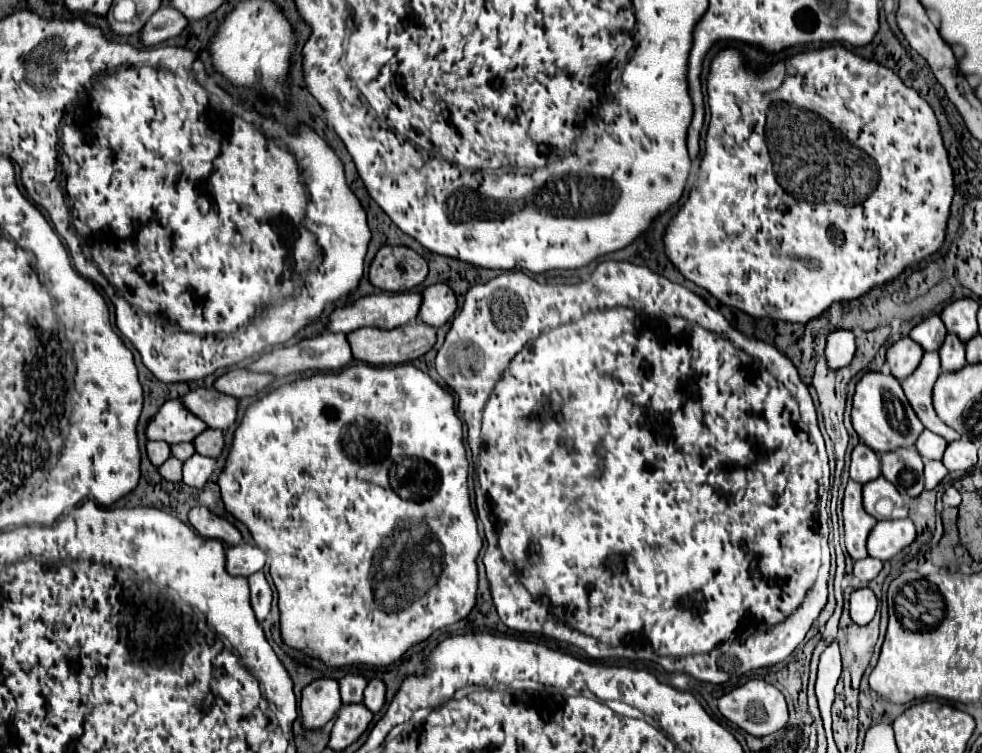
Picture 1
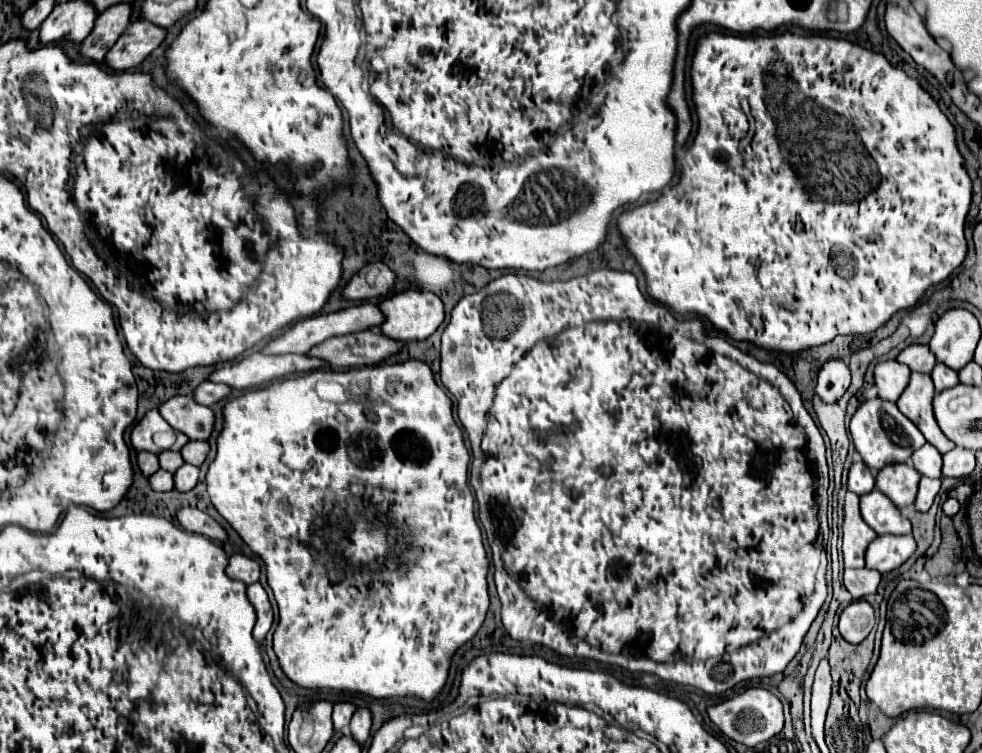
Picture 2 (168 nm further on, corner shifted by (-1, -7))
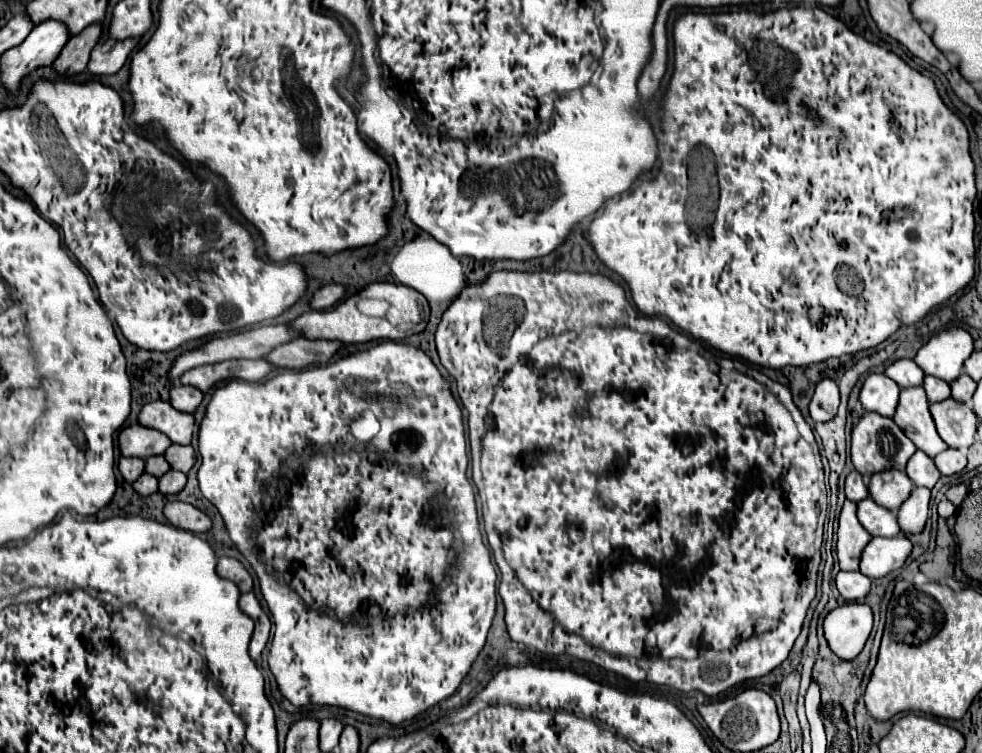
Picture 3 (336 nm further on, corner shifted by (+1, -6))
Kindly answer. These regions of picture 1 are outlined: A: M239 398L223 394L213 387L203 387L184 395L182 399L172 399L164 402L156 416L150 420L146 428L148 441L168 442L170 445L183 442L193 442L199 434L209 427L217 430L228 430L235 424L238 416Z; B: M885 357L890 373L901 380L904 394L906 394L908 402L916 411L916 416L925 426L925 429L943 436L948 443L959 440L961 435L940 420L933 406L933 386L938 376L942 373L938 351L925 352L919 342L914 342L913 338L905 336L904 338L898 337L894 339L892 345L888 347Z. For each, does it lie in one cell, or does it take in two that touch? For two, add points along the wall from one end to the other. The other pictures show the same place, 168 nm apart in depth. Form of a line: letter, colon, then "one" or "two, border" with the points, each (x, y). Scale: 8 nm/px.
A: two, border (182, 399), (195, 413), (209, 426)
B: two, border (925, 352), (914, 369), (901, 380)

